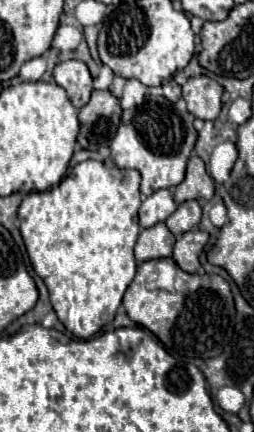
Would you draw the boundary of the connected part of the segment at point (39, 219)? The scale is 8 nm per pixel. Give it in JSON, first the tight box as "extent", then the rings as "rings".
{"extent":[18,160,142,340],"rings":[[[86,160],[76,164],[72,174],[68,174],[56,188],[46,192],[30,192],[24,196],[20,204],[18,210],[20,232],[32,268],[46,282],[50,302],[60,322],[76,338],[88,340],[96,332],[100,332],[106,324],[110,324],[116,316],[118,306],[122,304],[126,288],[134,280],[136,274],[134,244],[140,234],[138,208],[142,204],[138,186],[140,186],[140,172],[106,168],[104,162]]]}

